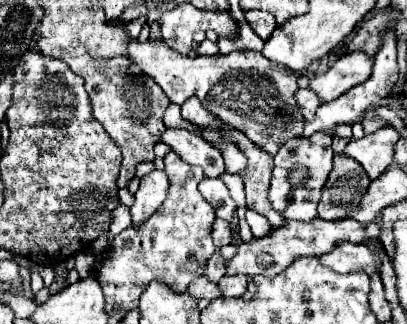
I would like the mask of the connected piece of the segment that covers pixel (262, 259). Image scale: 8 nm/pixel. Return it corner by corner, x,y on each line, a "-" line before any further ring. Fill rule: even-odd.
320,218
312,222
286,222
284,228
270,230
264,238
252,240
248,244
240,244
238,252
226,264
226,276
246,274
246,276
276,276
280,274
296,256
322,256
332,252
342,242
352,244
366,244
370,238
366,234
366,226
356,220
338,220
338,222
324,222

